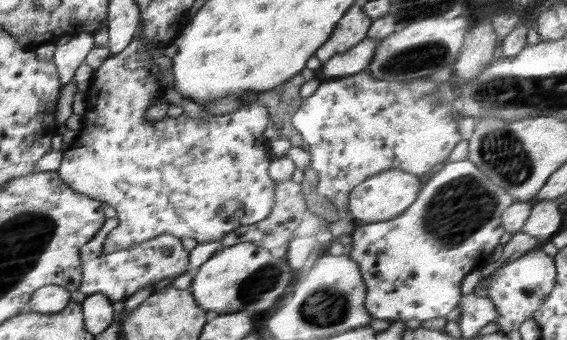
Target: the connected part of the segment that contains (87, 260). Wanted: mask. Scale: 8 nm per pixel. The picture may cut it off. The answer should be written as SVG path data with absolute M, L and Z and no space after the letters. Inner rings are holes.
M117 216L108 219L100 233L83 248L82 262L84 262L85 274L82 289L90 295L102 293L108 295L114 303L126 301L151 283L164 285L188 271L190 252L186 251L183 241L172 234L164 234L148 239L144 243L136 243L134 247L125 249L122 254L107 256L106 241L119 226L121 226L121 220Z

